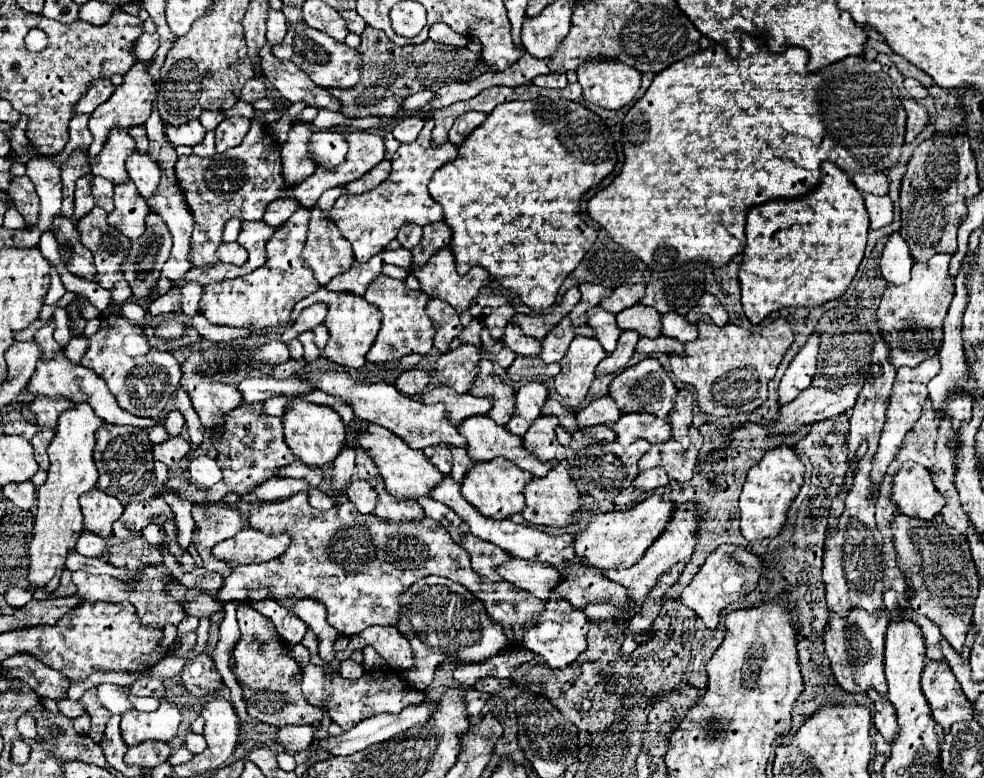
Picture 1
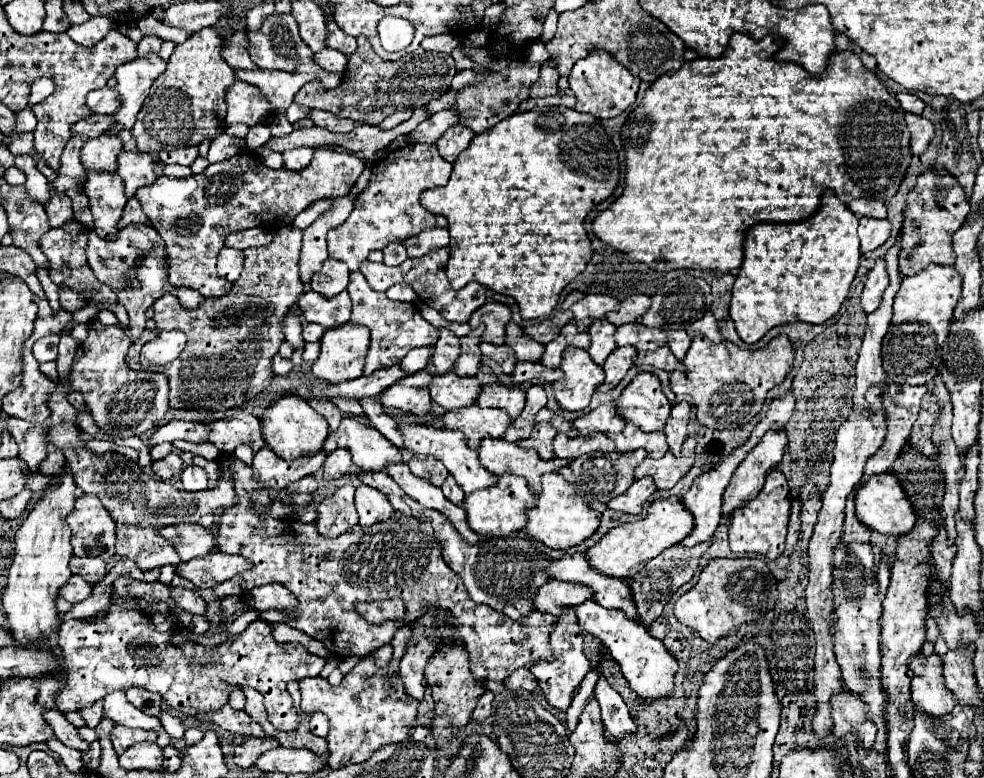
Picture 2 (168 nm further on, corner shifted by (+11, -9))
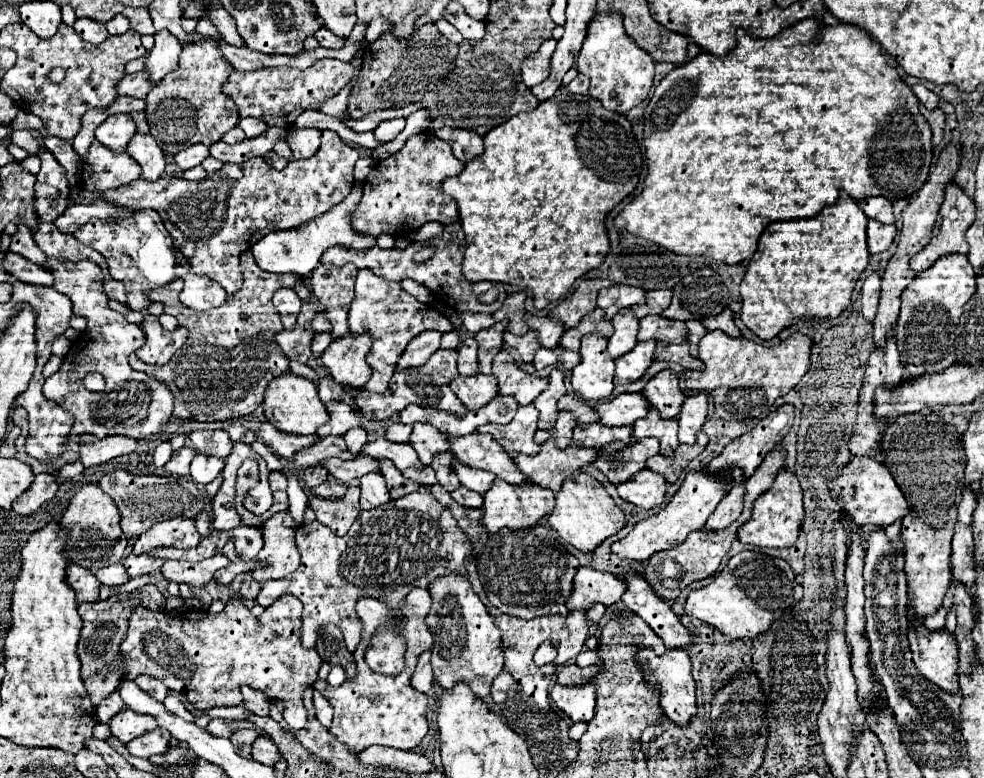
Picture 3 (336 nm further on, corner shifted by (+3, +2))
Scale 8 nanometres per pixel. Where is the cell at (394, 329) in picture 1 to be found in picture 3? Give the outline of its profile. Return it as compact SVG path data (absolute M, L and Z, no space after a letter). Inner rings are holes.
M361 270L355 284L355 300L349 306L349 332L351 334L367 334L373 340L373 346L367 354L367 364L373 370L371 380L367 382L365 390L369 392L385 392L389 388L389 382L397 358L405 352L405 346L421 332L425 330L439 330L439 332L451 332L453 326L445 316L441 316L439 310L431 308L429 304L421 304L417 298L407 294L399 282L389 282L385 278L379 278L371 274L369 270Z

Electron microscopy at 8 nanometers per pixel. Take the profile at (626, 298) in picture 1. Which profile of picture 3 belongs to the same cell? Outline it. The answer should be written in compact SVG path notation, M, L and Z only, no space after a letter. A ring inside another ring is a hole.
M651 290L647 292L647 302L643 306L633 306L637 318L645 318L649 314L661 314L671 302L671 290Z

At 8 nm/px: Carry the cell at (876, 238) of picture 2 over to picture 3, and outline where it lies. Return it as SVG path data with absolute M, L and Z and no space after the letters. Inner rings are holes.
M869 220L869 226L867 226L867 248L869 248L869 254L879 254L879 252L887 250L893 244L895 232L897 230L895 230L893 224L881 224L881 222Z

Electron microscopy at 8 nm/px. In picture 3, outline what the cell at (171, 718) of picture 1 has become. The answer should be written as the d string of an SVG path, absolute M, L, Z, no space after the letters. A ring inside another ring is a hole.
M125 708L125 710L121 710L119 714L113 716L113 720L109 722L109 728L111 728L111 732L117 740L127 744L137 736L143 736L143 734L155 730L157 724L153 722L153 716L137 714L137 712Z

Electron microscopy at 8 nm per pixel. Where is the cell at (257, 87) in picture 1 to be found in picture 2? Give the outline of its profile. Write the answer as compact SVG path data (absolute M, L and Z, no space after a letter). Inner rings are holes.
M235 81L227 89L225 101L227 101L227 117L225 117L227 125L265 123L273 115L273 107L259 93L259 89L243 81Z

